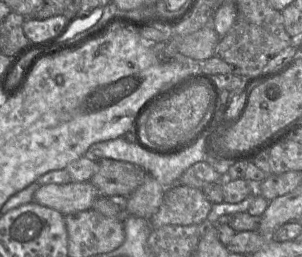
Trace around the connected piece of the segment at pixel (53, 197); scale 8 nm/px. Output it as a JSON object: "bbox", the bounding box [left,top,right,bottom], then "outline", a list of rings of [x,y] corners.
{"bbox":[33,182,99,215],"outline":[[[90,182],[41,185],[33,196],[33,202],[68,215],[92,208],[99,197],[97,188]]]}

